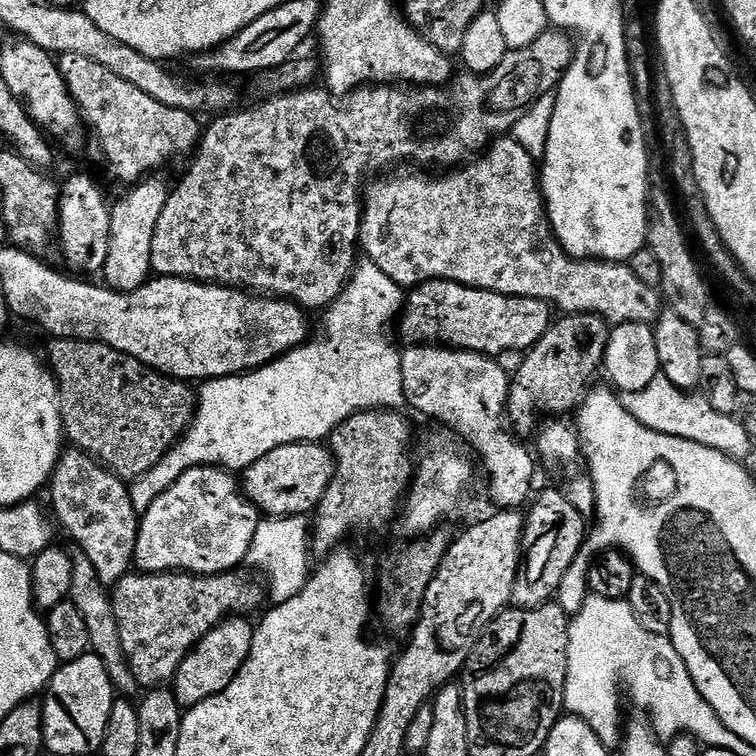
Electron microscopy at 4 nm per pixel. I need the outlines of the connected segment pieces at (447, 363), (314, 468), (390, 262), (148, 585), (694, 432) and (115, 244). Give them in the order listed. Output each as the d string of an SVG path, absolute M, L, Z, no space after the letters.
M413 344L401 351L402 390L407 407L422 415L434 418L439 425L448 427L464 440L475 452L482 455L488 470L488 490L497 509L513 511L521 509L531 499L532 484L536 474L536 464L529 450L508 427L508 390L509 373L504 373L499 359L484 356L480 352L467 352L461 348L449 348L435 344Z
M299 441L279 446L242 472L242 491L265 517L308 516L315 513L336 473L331 447Z
M511 135L493 139L486 154L465 163L459 170L440 174L437 180L432 176L392 176L370 184L362 196L358 244L363 255L384 271L386 278L405 290L428 280L449 280L507 296L547 300L561 313L590 312L603 316L613 325L655 325L660 319L661 293L646 286L627 263L577 260L562 247L548 222L537 161Z
M133 570L114 585L111 593L122 650L141 689L151 690L175 681L178 666L221 620L237 614L259 613L265 607L266 592L261 581L251 571L244 571L193 576L191 572Z
M663 374L656 376L654 382L650 382L650 386L642 390L623 393L622 403L627 412L634 414L634 418L642 422L642 426L655 432L670 434L674 438L686 438L690 442L710 446L732 460L747 461L747 456L754 448L754 441L750 438L747 423L743 419L736 420L735 415L718 414L718 410L710 406L707 396L689 394Z
M145 178L131 185L127 189L128 193L117 204L111 205L110 254L106 254L102 280L107 287L118 292L138 290L153 275L150 250L154 246L154 230L158 226L162 206L166 206L170 184L164 180L152 179L156 178Z

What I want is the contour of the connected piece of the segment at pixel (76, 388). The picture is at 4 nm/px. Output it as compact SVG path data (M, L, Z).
M53 339L52 345L48 348L48 356L46 352L46 360L52 369L52 375L56 377L57 384L60 385L60 413L64 419L65 437L75 447L79 448L87 456L93 456L98 463L103 464L116 476L125 482L135 482L139 476L146 475L154 466L158 466L158 462L162 462L162 458L171 448L175 448L176 441L188 431L192 425L192 415L196 413L197 393L192 392L187 383L183 380L174 380L170 376L163 376L161 372L155 372L150 366L146 366L142 362L138 362L134 358L130 358L126 354L122 354L118 350L114 350L105 344L98 342L86 342L85 340L58 340Z

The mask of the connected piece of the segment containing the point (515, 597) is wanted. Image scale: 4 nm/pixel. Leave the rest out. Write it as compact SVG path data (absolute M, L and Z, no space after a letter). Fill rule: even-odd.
M548 488L531 501L531 506L524 521L522 567L512 591L512 604L525 610L540 608L555 597L566 570L570 570L574 558L580 556L586 539L586 518L574 508L563 491L555 492Z

